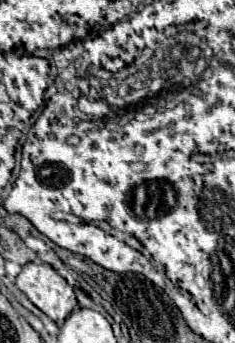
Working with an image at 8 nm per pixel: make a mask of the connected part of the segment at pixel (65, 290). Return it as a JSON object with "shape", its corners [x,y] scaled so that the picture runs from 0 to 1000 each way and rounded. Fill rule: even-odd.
{"shape":[[[111,767],[68,808],[68,837],[247,948],[323,901],[315,843],[204,767]]]}

